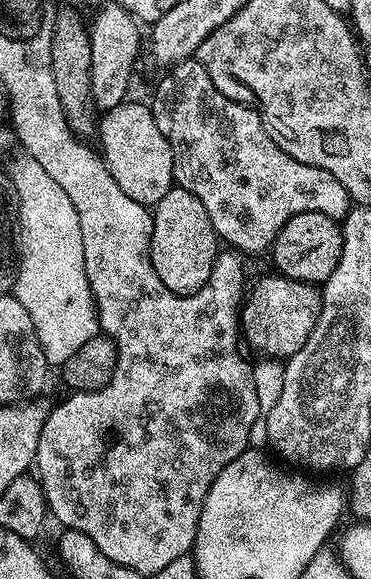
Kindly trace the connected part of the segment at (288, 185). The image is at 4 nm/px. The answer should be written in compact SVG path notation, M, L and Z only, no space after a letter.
M197 60L176 62L167 70L170 71L159 80L154 99L149 99L148 105L154 114L156 128L164 132L164 140L168 140L170 145L175 183L192 192L196 200L204 204L208 220L212 220L212 228L225 245L226 242L230 245L227 247L238 252L247 250L250 254L269 251L273 247L274 237L282 231L284 224L288 224L288 220L300 212L324 212L324 216L329 218L345 218L352 203L344 184L340 184L332 172L304 164L281 150L272 140L257 109L249 110L234 96L221 94L212 84L212 76L208 76Z

